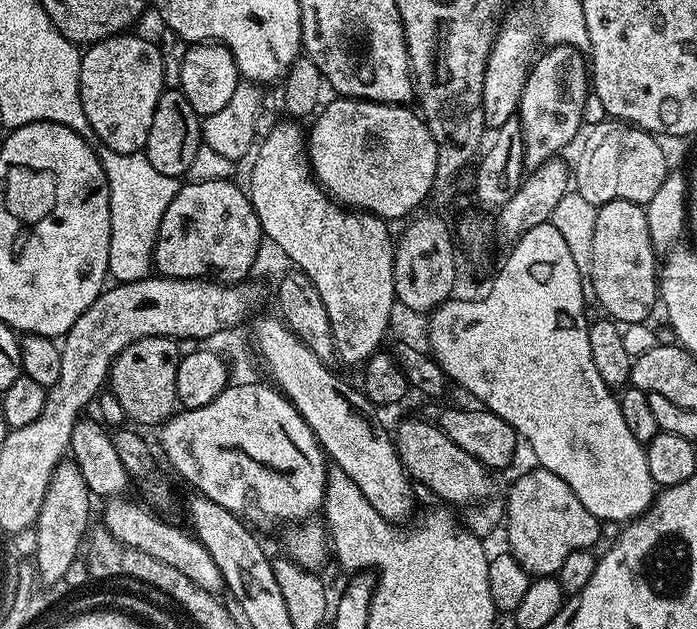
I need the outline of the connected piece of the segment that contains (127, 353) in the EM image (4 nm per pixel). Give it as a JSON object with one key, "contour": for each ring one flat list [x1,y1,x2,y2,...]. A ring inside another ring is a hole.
{"contour":[[166,336,138,338,138,342,130,342,126,350,117,354,112,362,107,383,114,398,118,398,119,404,122,405,125,417,129,421,133,420,133,425,159,426,177,411,176,379,181,355,181,345]]}

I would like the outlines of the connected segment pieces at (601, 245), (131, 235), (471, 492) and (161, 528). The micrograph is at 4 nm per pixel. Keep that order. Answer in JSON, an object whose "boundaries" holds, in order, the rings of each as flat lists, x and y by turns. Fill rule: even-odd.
{"boundaries":[[[615,200,599,205,594,218,594,254,590,275,596,291,595,303,601,304,603,310,612,320,625,324,640,324,658,304,658,258,650,242,649,226,644,213,645,205]],[[101,147,98,152,104,163,104,173,110,194,110,258,108,275,113,281,125,284,138,282,153,271,152,251,166,206,174,202,178,187,175,176,167,176,150,166,144,152,127,156]],[[404,418,394,429,394,445,396,455,409,477,419,487,421,484,434,495,441,496,446,503,480,506,492,496,493,473,478,458,471,457,461,447,456,446,432,420]],[[112,498,107,501,104,508,103,527,107,528,118,542,122,542,131,548,142,550,142,554,150,554,158,558,158,562,166,562,166,566,174,566,174,570,179,570,181,574,186,574,190,582,202,586,202,590,214,592,217,594,225,591,222,570,218,570,218,565,214,558,206,551,206,546,195,536,184,532,174,524,167,524,162,520,161,515,147,507,139,508,136,504,130,504,126,498],[148,511,148,512,147,512]]]}

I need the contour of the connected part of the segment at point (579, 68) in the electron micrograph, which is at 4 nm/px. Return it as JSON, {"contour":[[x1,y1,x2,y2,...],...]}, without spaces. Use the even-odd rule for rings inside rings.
{"contour":[[568,45,545,47,543,51,529,67,518,109,522,164,528,170,559,157,560,151,581,135,584,103,588,96,590,100,590,68,585,53]]}

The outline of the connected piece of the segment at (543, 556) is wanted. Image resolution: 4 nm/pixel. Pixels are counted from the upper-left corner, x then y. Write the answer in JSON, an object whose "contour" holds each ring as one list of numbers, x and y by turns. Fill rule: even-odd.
{"contour":[[536,467,511,481,509,488,512,489,506,501,506,548,533,577,553,575,574,550,592,550,597,547,595,544,600,536,601,521,590,514,582,502,578,502,570,486,566,486,558,474,550,474,550,470]]}

